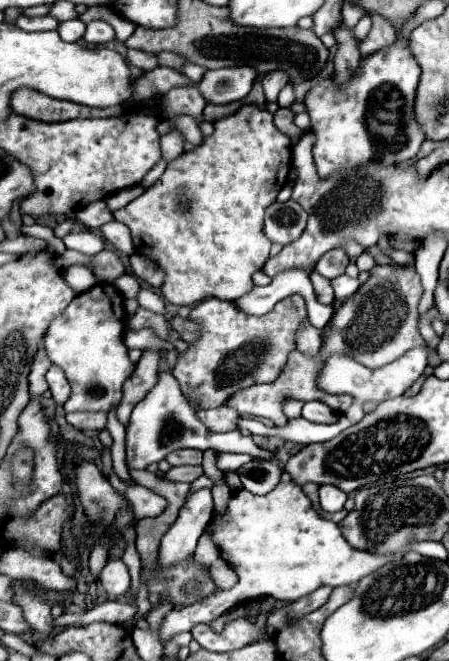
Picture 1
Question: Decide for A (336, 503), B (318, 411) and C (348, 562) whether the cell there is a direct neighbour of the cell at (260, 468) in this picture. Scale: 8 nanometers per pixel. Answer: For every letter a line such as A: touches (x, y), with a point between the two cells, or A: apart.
A: apart
B: apart
C: touches (260, 494)

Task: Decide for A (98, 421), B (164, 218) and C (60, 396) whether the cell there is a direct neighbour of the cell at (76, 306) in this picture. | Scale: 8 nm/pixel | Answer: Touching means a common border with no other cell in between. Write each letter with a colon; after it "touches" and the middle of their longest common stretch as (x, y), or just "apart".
A: touches (87, 411)
B: apart
C: touches (67, 381)

